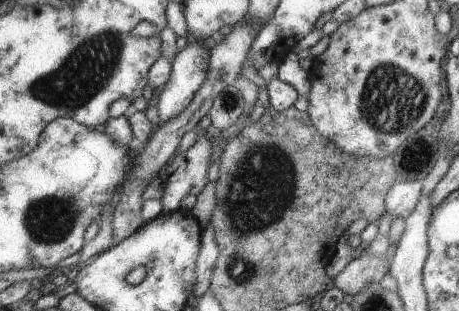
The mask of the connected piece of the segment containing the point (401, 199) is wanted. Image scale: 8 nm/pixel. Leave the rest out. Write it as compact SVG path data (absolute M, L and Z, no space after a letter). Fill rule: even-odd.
M397 181L389 190L385 198L385 211L393 218L403 218L412 214L415 205L421 198L422 181Z

